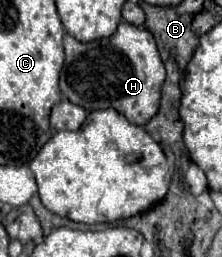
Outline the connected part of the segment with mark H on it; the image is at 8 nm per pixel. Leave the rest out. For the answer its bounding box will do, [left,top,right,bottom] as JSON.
[59,20,165,126]

